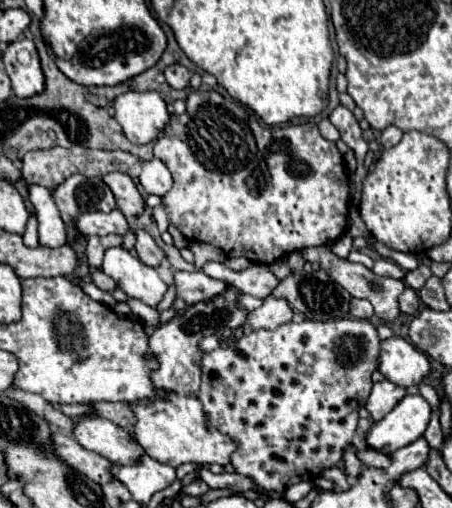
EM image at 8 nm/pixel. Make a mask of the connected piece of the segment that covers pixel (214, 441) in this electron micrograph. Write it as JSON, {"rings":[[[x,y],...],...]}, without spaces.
{"rings":[[[167,392],[165,396],[157,396],[157,400],[153,400],[149,406],[141,406],[137,402],[131,402],[129,406],[137,416],[135,438],[157,462],[169,464],[173,468],[185,462],[193,462],[199,466],[225,466],[229,464],[233,448],[237,448],[233,440],[221,436],[221,432],[213,432],[207,428],[203,406],[195,396],[179,396],[175,392]]]}

